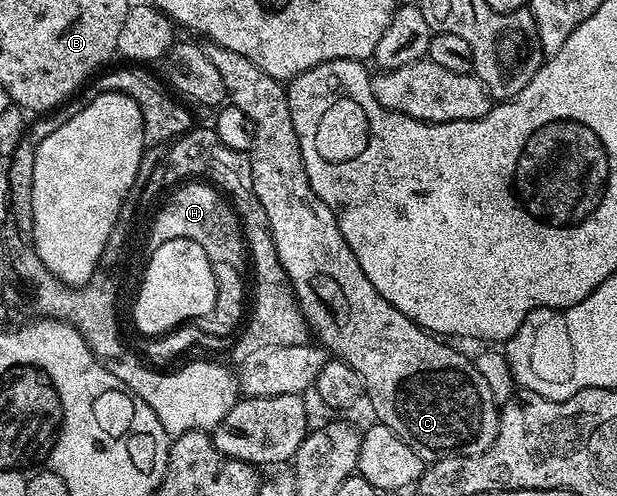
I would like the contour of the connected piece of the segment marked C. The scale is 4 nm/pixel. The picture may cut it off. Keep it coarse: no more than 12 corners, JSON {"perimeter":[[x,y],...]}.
{"perimeter":[[209,43],[316,344],[418,453],[495,443],[476,364],[375,291],[307,179],[286,86]]}

